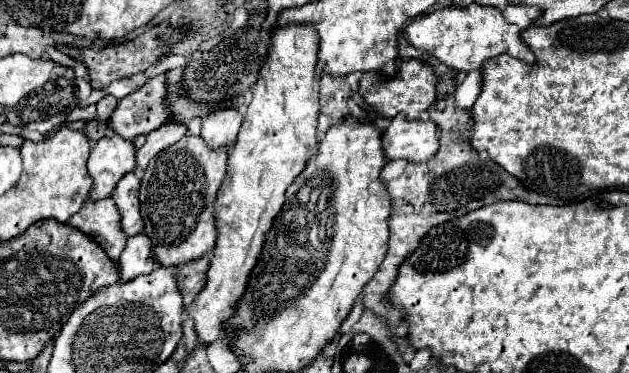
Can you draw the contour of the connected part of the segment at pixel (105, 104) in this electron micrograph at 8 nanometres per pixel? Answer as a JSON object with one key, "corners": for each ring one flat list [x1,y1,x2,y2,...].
{"corners":[[106,94,106,96,104,96,102,100,98,100,98,104,96,104,96,118,98,118,98,120,108,120,110,114,112,114,112,110,116,108,116,104,118,104,118,98]]}

